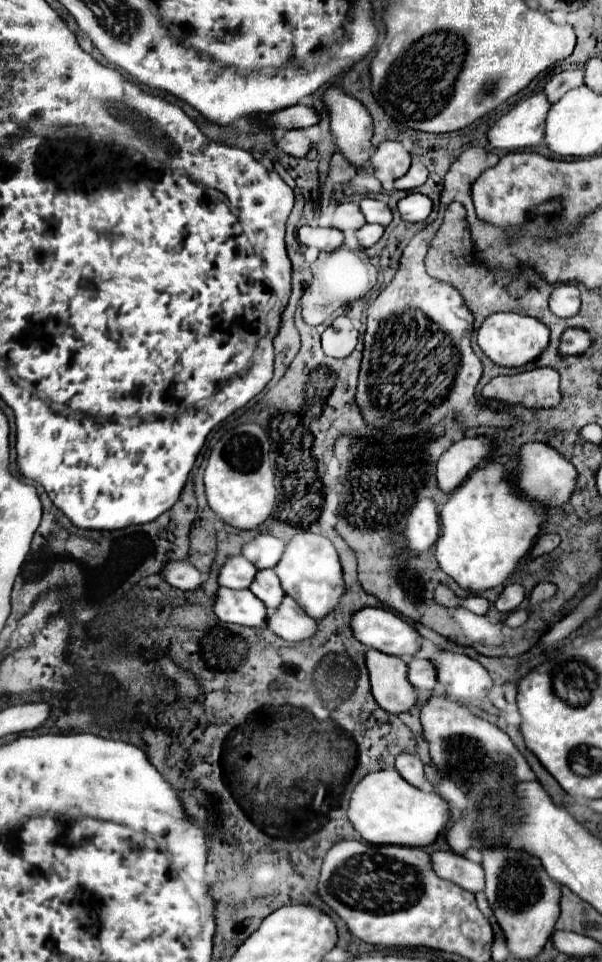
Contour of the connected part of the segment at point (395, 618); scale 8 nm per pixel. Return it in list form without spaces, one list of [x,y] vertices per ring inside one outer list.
[[[365,607],[351,619],[355,639],[387,655],[417,655],[421,649],[419,631],[393,611]]]

